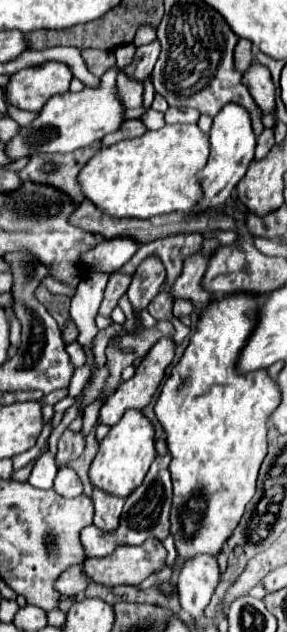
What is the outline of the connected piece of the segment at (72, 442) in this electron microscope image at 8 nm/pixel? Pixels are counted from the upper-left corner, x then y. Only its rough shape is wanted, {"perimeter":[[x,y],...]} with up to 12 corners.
{"perimeter":[[66,430],[54,462],[66,466],[84,450],[84,436]]}

